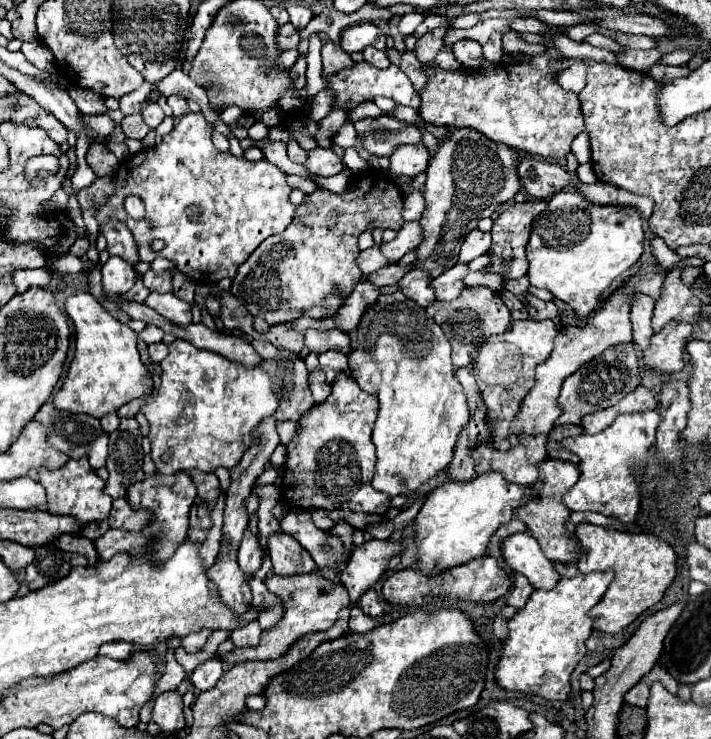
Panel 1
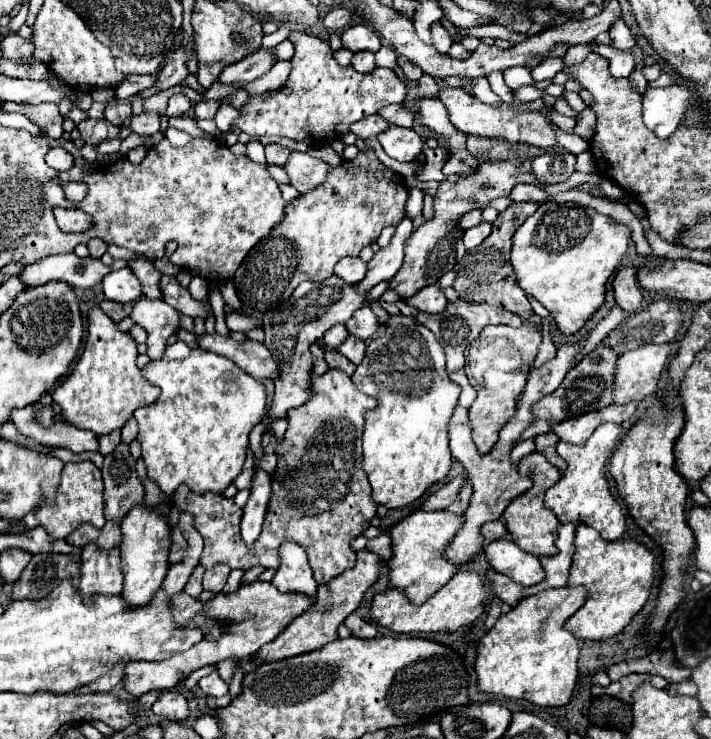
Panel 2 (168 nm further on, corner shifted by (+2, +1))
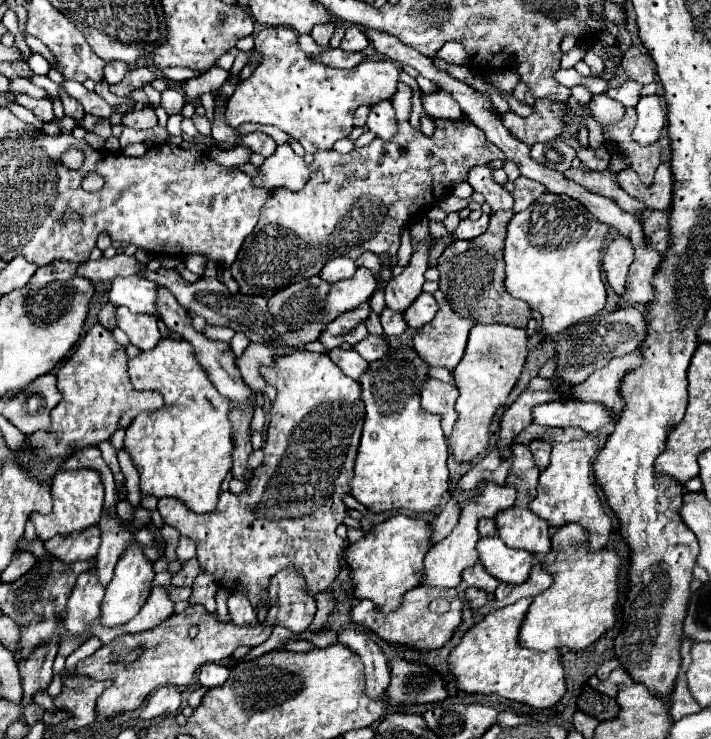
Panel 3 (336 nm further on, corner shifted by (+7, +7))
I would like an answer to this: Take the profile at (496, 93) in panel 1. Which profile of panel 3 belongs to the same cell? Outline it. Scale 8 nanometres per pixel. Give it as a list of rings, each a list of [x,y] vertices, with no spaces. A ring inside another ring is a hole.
[[[435,92],[429,96],[423,96],[423,108],[433,118],[445,118],[445,120],[463,120],[463,112],[459,104],[447,92]]]

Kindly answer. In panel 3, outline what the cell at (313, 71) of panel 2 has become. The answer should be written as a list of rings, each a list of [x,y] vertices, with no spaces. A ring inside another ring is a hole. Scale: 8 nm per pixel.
[[[269,26],[257,32],[255,48],[265,56],[249,80],[239,82],[227,102],[225,120],[237,128],[245,122],[271,124],[287,132],[307,152],[329,150],[353,130],[353,114],[359,106],[375,106],[397,92],[399,70],[391,60],[367,60],[351,70],[337,70],[313,60],[299,46],[299,34],[287,26]]]

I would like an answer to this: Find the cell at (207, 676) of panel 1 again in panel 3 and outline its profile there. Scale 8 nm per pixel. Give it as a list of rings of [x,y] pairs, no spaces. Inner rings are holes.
[[[205,664],[199,670],[199,682],[205,688],[217,688],[225,684],[227,678],[229,678],[229,670],[223,664]]]

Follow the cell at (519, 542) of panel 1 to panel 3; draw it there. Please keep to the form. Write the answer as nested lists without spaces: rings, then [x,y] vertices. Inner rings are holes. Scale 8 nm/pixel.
[[[499,536],[481,538],[477,542],[477,552],[485,570],[501,582],[523,584],[533,568],[531,552],[509,548]]]

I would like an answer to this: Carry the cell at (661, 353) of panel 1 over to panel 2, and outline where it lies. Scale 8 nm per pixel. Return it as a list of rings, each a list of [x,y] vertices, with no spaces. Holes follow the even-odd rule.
[[[646,344],[620,356],[614,374],[614,404],[640,402],[654,394],[668,356],[670,344]]]

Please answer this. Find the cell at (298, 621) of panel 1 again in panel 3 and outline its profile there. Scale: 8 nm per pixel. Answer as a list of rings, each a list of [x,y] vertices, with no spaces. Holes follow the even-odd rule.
[[[193,604],[185,612],[169,616],[165,622],[161,622],[159,626],[151,630],[115,638],[111,644],[105,644],[95,652],[95,662],[93,662],[93,656],[89,656],[81,660],[75,670],[77,674],[87,674],[95,680],[107,680],[107,678],[113,680],[113,684],[97,700],[99,714],[109,718],[119,712],[135,710],[159,686],[165,686],[165,684],[187,686],[193,680],[197,668],[201,668],[207,662],[221,662],[229,658],[237,646],[253,648],[263,644],[269,638],[271,630],[273,630],[273,624],[267,624],[267,622],[257,622],[257,626],[253,624],[237,626],[233,620],[221,622],[217,612],[207,612],[201,604]],[[133,646],[145,648],[139,660],[131,664],[109,660],[111,650],[127,652],[127,648],[133,648]]]

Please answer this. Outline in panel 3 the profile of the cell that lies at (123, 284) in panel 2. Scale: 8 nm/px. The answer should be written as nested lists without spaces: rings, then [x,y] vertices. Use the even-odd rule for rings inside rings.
[[[137,274],[117,276],[111,282],[109,302],[115,306],[127,306],[131,312],[155,312],[155,282],[149,282]]]

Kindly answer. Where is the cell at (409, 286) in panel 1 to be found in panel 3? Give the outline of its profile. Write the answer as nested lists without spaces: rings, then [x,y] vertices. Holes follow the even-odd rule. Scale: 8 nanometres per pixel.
[[[389,306],[383,308],[381,312],[381,324],[383,324],[383,330],[387,336],[399,336],[403,334],[403,330],[407,328],[407,322],[405,322],[405,316],[397,310],[391,310]]]

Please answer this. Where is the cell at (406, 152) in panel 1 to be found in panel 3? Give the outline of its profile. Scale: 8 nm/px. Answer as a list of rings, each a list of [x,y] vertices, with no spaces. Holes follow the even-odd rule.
[[[379,102],[371,106],[367,128],[381,140],[393,140],[393,136],[397,134],[397,120],[391,102]]]

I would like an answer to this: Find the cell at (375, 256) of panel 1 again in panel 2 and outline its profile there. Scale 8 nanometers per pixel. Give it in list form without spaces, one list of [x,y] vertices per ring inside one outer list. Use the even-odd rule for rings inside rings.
[[[346,256],[342,258],[336,266],[334,266],[334,274],[338,278],[344,278],[344,282],[356,284],[366,276],[366,264],[362,262],[362,258],[354,258],[354,256]]]

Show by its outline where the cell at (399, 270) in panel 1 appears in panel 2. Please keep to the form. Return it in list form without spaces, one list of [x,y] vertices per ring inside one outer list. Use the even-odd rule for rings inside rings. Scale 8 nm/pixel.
[[[330,276],[324,282],[302,282],[292,298],[282,302],[276,310],[268,310],[264,314],[264,346],[274,354],[274,360],[280,366],[280,378],[274,382],[276,392],[272,400],[272,412],[270,418],[264,420],[266,426],[270,426],[276,418],[286,418],[286,412],[290,408],[302,406],[310,400],[310,370],[312,370],[312,354],[310,346],[316,340],[322,340],[324,332],[332,328],[334,324],[348,322],[352,314],[364,304],[362,294],[356,292],[352,284],[346,284],[338,276]]]

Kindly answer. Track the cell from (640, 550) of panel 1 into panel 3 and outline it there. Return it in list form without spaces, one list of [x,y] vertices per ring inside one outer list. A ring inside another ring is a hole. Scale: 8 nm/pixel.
[[[565,524],[551,536],[551,552],[545,556],[545,566],[549,572],[553,572],[553,586],[547,588],[543,594],[539,594],[533,604],[529,606],[529,612],[521,624],[519,642],[525,648],[531,650],[551,650],[551,648],[571,648],[581,650],[591,646],[603,632],[607,632],[615,620],[617,612],[615,606],[619,602],[619,570],[621,570],[621,556],[615,550],[601,550],[591,552],[587,548],[589,538],[587,530],[579,524]]]

